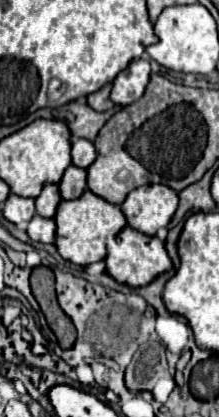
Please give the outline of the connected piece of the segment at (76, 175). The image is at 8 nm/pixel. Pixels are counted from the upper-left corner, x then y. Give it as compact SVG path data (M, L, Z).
M69 166L59 182L59 192L63 200L73 200L79 198L83 194L83 190L87 188L87 172L79 166Z

